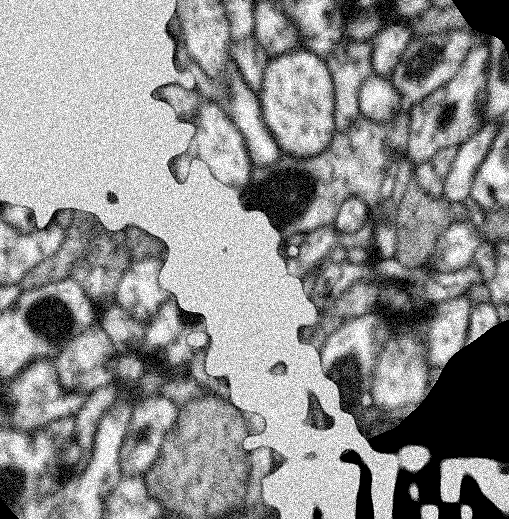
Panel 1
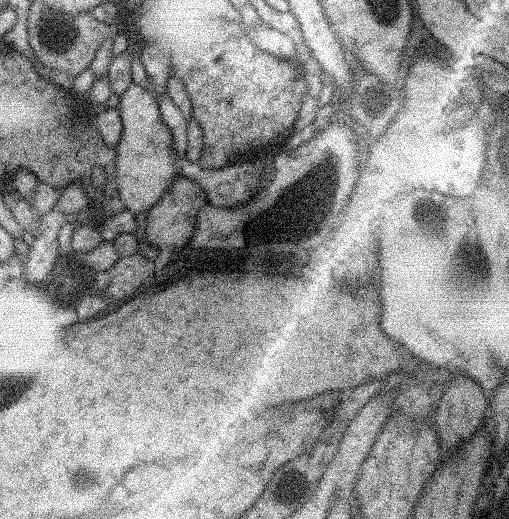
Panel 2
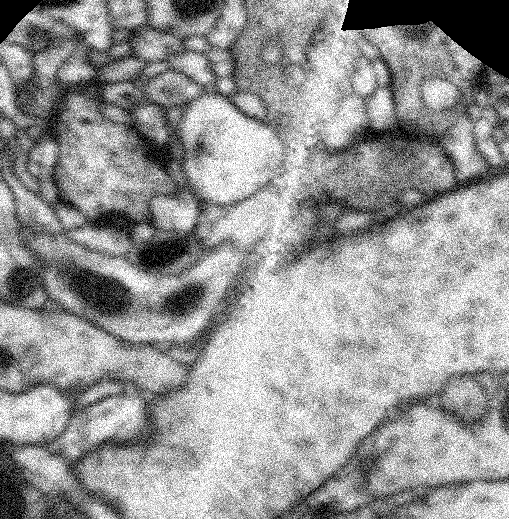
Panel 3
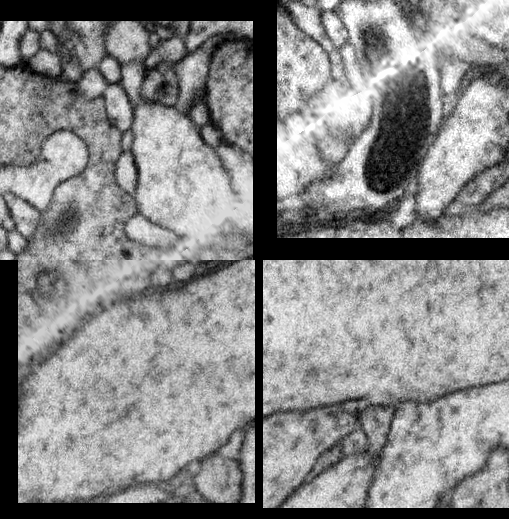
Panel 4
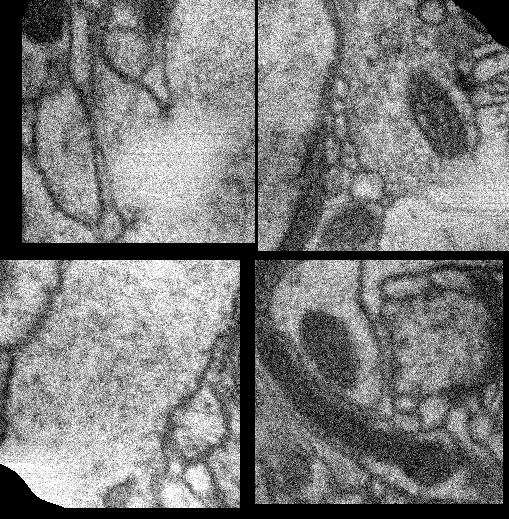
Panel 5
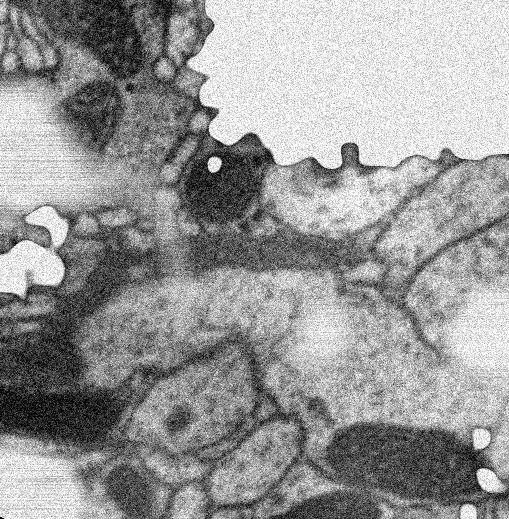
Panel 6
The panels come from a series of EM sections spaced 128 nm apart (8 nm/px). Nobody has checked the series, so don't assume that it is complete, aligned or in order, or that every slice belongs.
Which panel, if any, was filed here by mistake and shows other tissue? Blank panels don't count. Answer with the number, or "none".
1

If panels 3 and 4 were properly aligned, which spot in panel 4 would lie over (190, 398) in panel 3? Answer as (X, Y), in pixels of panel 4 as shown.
(403, 271)

